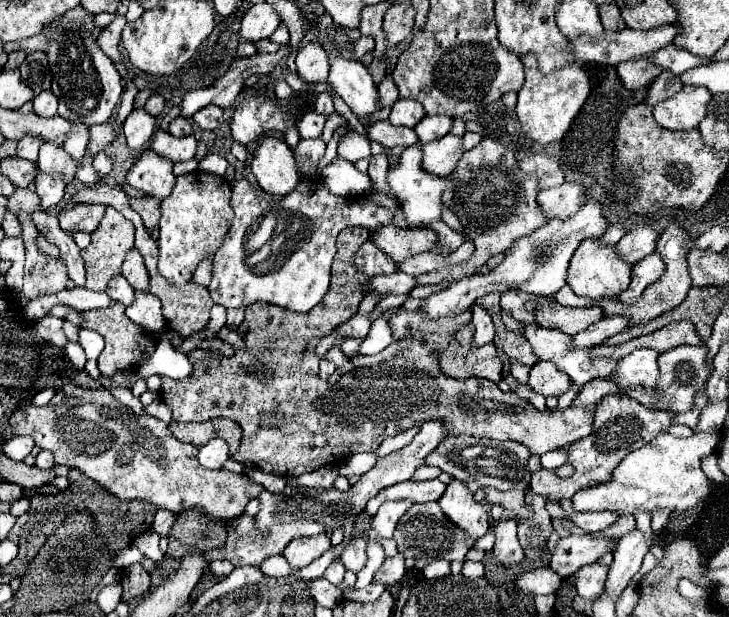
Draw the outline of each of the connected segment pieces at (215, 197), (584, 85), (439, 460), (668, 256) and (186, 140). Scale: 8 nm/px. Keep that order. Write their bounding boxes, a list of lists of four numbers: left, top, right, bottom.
[[157,172,233,286],[515,54,591,146],[427,436,531,492],[601,224,691,328],[151,128,197,162]]

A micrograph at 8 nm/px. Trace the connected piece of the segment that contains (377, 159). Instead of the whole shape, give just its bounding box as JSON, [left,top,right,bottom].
[369,154,391,194]

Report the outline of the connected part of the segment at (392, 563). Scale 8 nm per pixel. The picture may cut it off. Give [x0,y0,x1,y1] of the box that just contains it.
[373,552,405,584]

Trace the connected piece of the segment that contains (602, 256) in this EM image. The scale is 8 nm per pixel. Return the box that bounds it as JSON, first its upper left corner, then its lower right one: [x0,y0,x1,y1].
[567,238,631,298]

